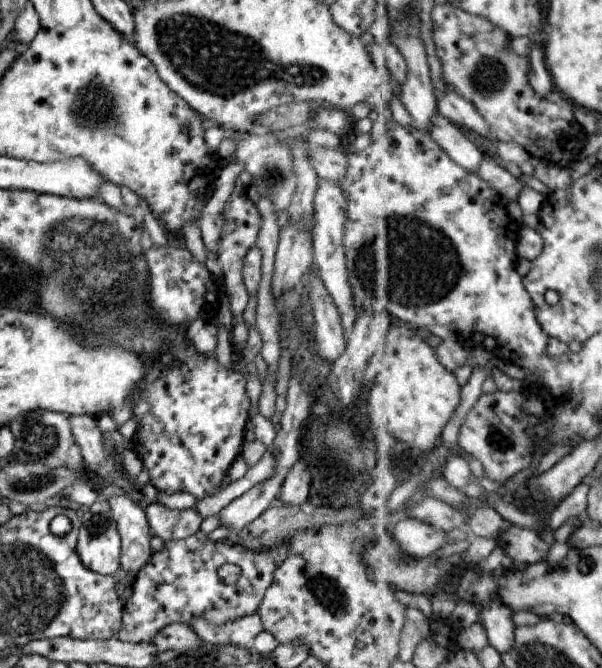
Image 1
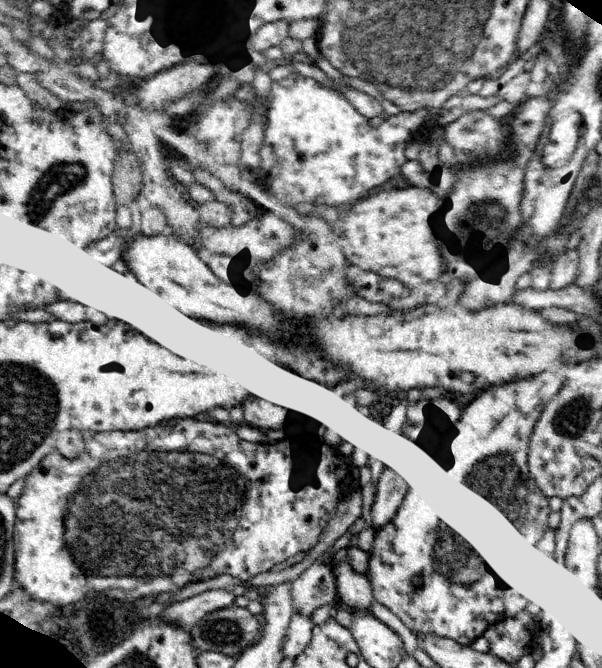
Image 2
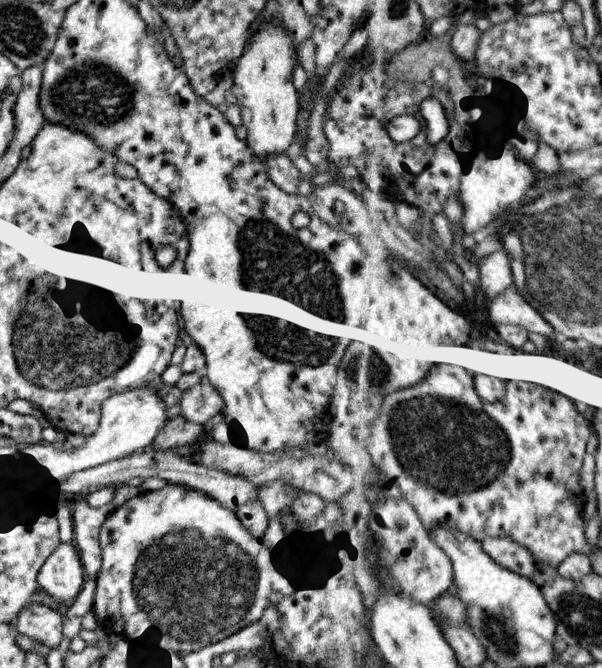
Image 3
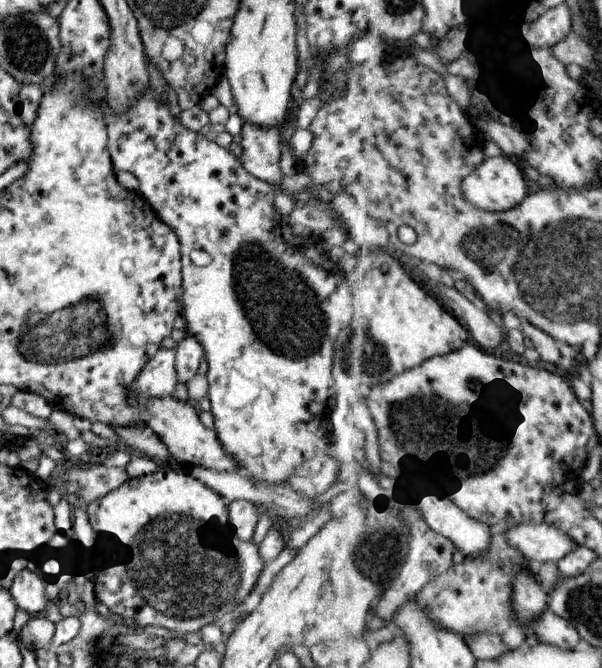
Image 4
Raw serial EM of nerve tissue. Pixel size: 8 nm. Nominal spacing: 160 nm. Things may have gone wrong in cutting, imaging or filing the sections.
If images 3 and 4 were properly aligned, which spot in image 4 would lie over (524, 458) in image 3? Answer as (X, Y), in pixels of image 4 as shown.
(519, 445)

